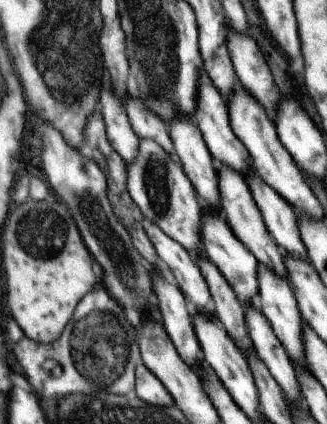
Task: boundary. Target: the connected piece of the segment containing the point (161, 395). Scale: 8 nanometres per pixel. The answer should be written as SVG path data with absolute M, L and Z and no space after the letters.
M142 364L136 369L135 392L139 400L148 405L156 405L160 408L173 406L173 401L168 394L167 389L160 384L158 378L151 372L148 372Z

